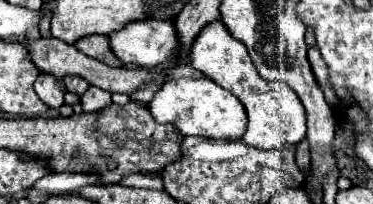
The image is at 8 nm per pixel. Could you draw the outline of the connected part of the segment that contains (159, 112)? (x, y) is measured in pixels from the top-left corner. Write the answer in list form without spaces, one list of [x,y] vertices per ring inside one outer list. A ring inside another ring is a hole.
[[[178,79],[162,85],[150,101],[150,111],[160,123],[174,123],[182,135],[234,141],[246,133],[244,105],[226,89],[210,79]]]

